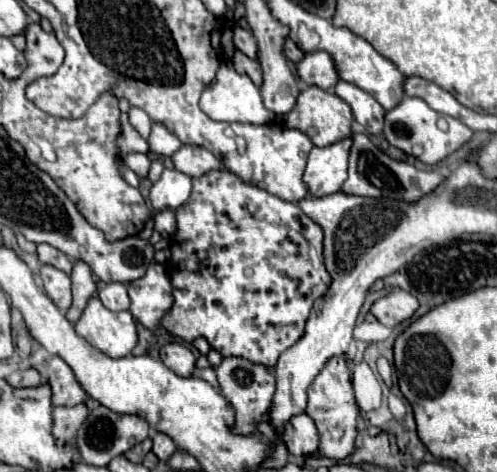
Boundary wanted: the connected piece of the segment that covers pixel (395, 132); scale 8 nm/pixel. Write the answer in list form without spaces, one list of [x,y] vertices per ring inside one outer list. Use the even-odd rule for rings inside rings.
[[[403,97],[391,111],[385,111],[385,117],[383,117],[383,137],[385,137],[385,141],[389,145],[405,151],[405,153],[411,153],[411,147],[415,143],[423,145],[421,161],[427,163],[427,165],[435,165],[441,159],[445,159],[449,153],[453,153],[455,149],[465,145],[471,139],[471,135],[473,135],[473,131],[467,125],[463,125],[459,119],[433,111],[419,97]],[[441,119],[447,121],[447,129],[439,127]]]

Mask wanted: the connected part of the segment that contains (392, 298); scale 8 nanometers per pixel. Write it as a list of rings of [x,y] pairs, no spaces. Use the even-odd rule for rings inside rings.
[[[399,289],[399,291],[393,291],[393,293],[377,299],[371,307],[371,313],[383,325],[395,327],[395,325],[411,319],[417,309],[419,309],[419,301],[415,299],[415,295]]]

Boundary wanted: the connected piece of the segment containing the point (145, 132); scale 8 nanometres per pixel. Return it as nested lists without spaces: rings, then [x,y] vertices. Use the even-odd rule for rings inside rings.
[[[131,107],[131,109],[129,109],[129,121],[131,121],[131,125],[139,131],[139,135],[141,135],[143,139],[149,137],[149,131],[151,131],[151,119],[149,119],[149,115],[147,115],[143,109]]]

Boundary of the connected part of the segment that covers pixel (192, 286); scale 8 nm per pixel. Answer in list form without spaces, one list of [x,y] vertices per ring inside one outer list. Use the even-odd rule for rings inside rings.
[[[229,171],[195,177],[191,197],[175,213],[177,233],[169,245],[173,305],[161,319],[161,327],[187,343],[205,337],[211,349],[223,357],[241,357],[273,369],[279,353],[301,339],[315,299],[325,295],[331,285],[331,275],[323,263],[323,229],[311,223],[297,203],[287,203]]]

